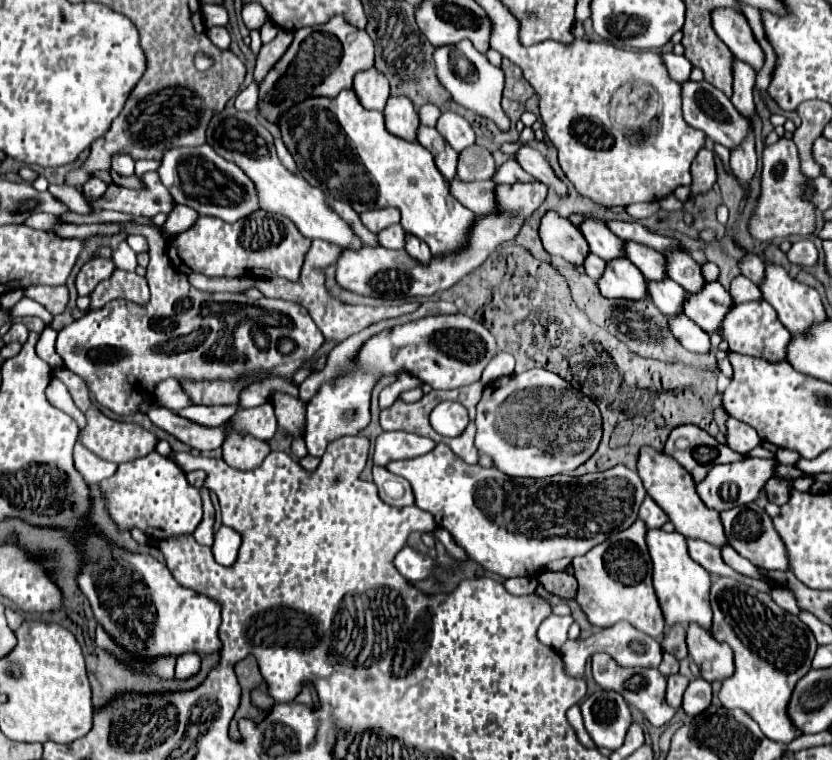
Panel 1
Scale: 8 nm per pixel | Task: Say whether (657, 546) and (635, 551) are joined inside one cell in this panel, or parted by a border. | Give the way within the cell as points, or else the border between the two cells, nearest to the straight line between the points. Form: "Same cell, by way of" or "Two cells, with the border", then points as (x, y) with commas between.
Two cells, with the border (647, 529), (645, 541), (648, 547), (648, 552), (650, 553), (652, 559), (653, 587), (656, 596), (658, 597), (665, 618), (665, 623), (667, 626)

